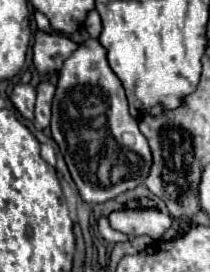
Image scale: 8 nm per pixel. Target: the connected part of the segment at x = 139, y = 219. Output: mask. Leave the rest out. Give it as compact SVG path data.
M116 210L110 214L110 226L128 236L144 236L146 234L154 240L160 240L164 236L164 232L172 226L172 218L162 214L160 210L150 210L150 212Z

